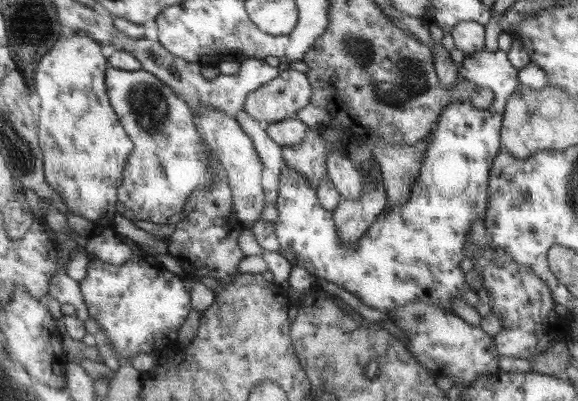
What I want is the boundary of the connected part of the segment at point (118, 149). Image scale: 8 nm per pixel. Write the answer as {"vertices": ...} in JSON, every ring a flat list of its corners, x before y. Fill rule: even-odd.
{"vertices":[[87,31,65,32,39,60,33,79,41,101,38,118,47,181,64,198,67,208,73,214,84,216,94,224,101,219,113,220,126,162,129,153,135,148,124,125,116,112,113,112,111,100,107,100,105,81,108,58,101,54,99,43]]}

